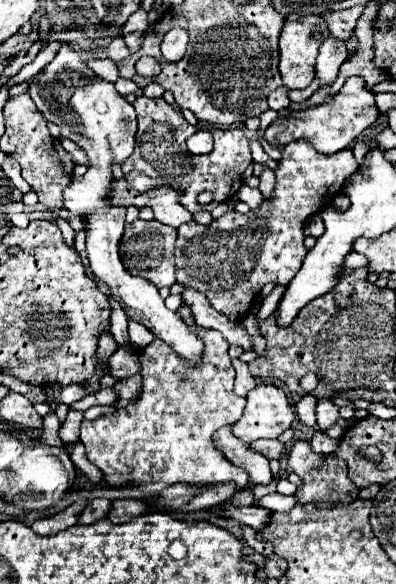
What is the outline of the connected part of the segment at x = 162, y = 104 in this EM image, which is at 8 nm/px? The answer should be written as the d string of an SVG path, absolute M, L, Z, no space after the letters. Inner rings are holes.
M139 96L133 102L137 110L139 130L137 130L137 146L135 152L123 162L123 174L125 180L137 190L147 192L157 186L175 186L183 190L181 202L191 212L197 212L203 208L203 204L197 202L197 196L201 192L211 192L213 202L209 202L205 208L211 212L219 202L231 198L239 190L239 178L245 172L245 168L253 162L251 150L247 144L247 136L241 128L215 128L215 150L209 154L191 154L187 150L187 138L193 136L199 128L191 126L181 112L177 112L173 106L169 106L163 98L147 98Z

